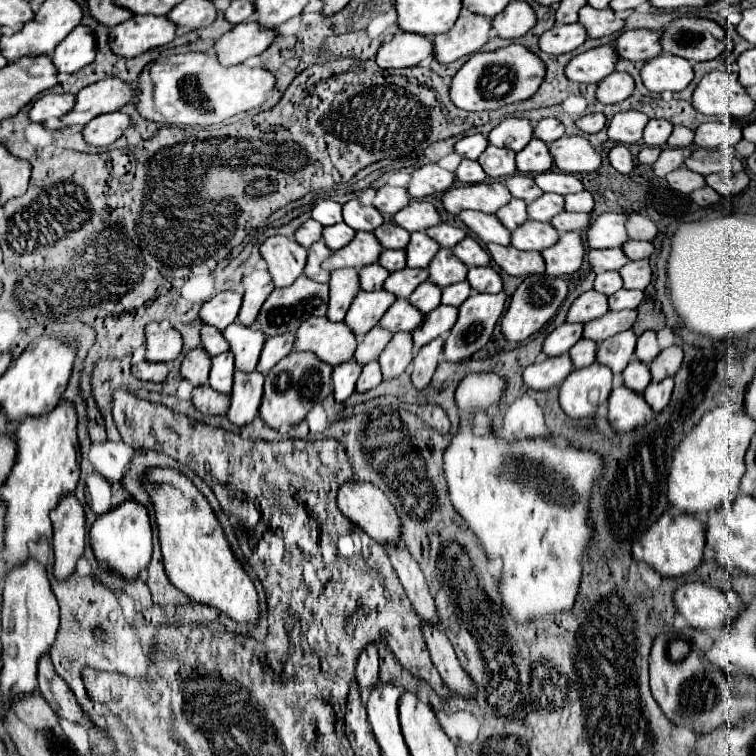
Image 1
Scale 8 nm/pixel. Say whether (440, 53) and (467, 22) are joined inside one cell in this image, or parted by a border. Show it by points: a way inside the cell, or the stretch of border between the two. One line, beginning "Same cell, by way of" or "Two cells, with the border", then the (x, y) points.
Same cell, by way of (465, 36)

